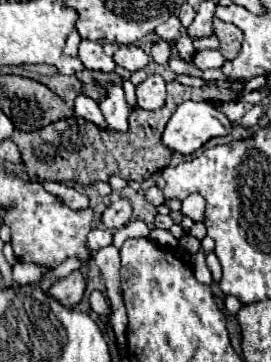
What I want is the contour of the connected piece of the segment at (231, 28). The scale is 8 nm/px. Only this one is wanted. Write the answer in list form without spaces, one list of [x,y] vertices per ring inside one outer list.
[[[214,18],[214,32],[216,32],[216,38],[220,40],[220,52],[226,54],[229,60],[236,58],[244,38],[242,30],[236,28],[234,24],[222,22],[220,18]]]

